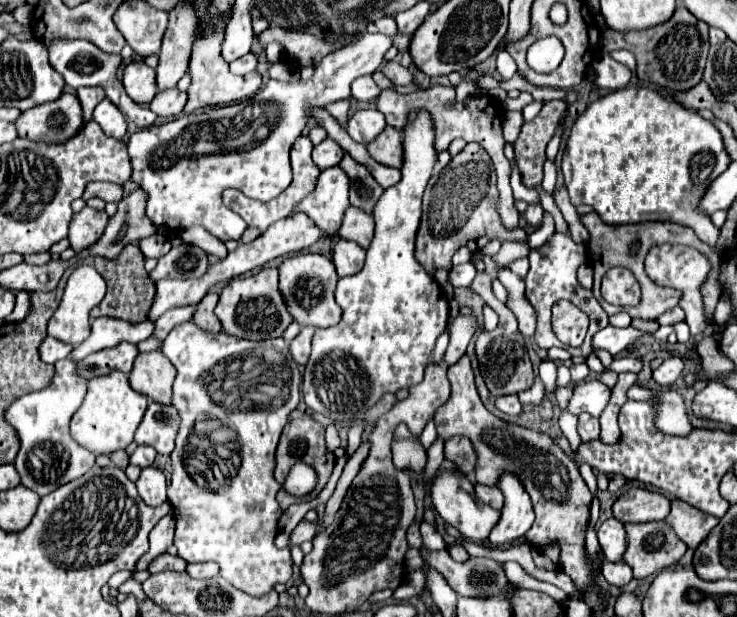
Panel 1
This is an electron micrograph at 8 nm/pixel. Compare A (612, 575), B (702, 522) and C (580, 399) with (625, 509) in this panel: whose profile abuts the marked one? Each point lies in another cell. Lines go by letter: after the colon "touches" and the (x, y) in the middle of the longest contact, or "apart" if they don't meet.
A: apart
B: touches (669, 509)
C: apart

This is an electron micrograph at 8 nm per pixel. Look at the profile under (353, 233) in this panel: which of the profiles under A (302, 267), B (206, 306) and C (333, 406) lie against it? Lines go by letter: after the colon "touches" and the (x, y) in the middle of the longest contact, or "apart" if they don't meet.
A: apart
B: apart
C: touches (373, 231)

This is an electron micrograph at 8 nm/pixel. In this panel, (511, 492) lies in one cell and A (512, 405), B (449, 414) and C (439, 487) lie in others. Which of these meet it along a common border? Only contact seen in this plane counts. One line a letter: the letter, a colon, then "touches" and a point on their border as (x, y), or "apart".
A: apart
B: touches (526, 493)
C: touches (492, 530)

